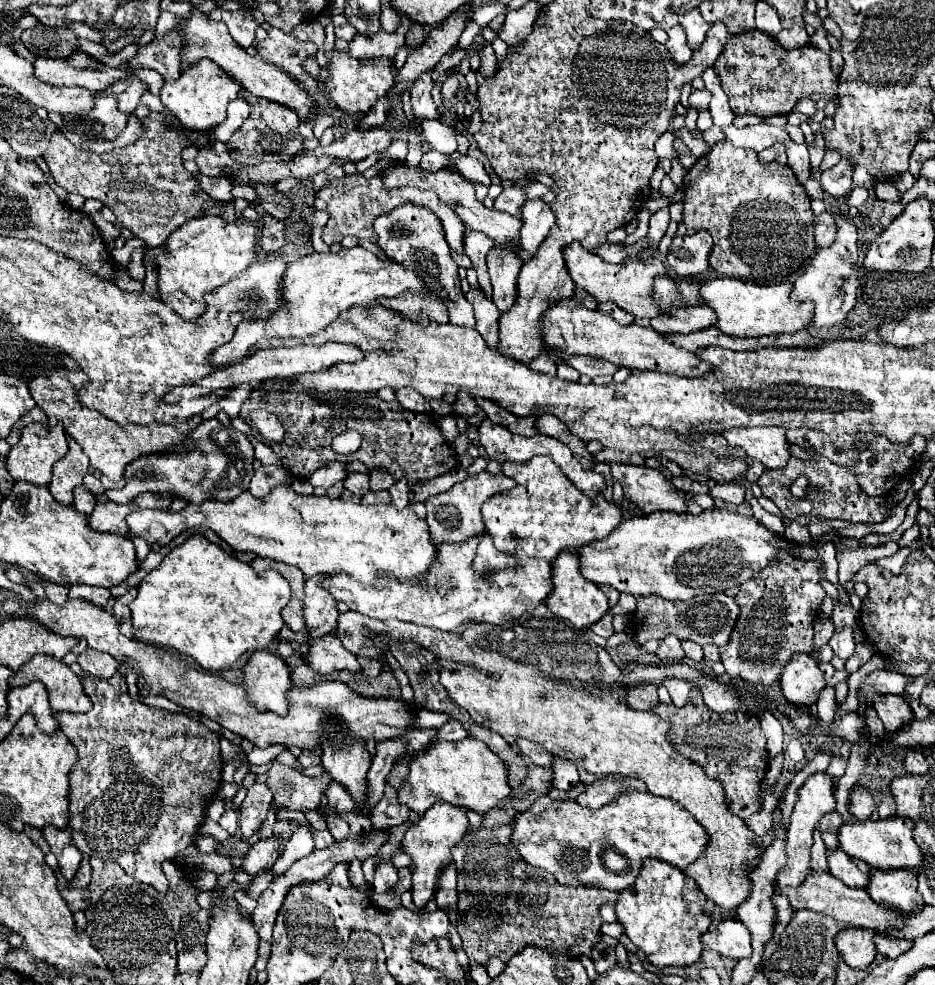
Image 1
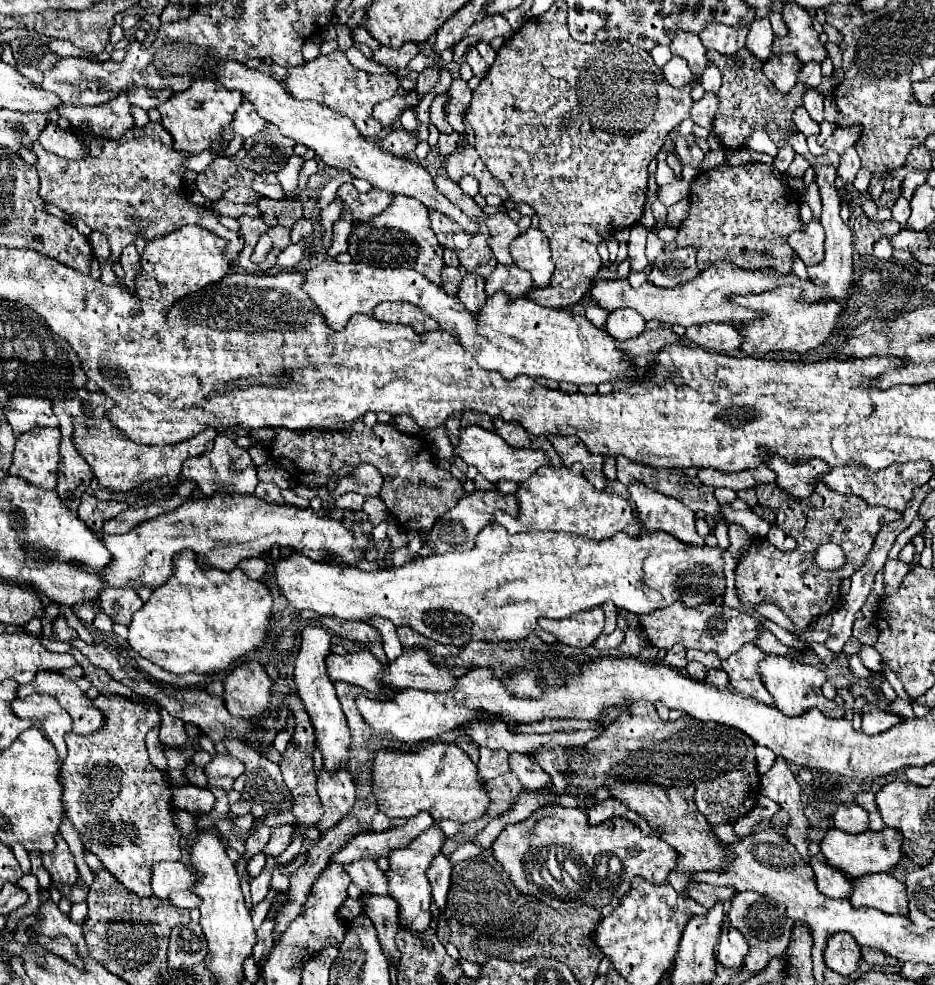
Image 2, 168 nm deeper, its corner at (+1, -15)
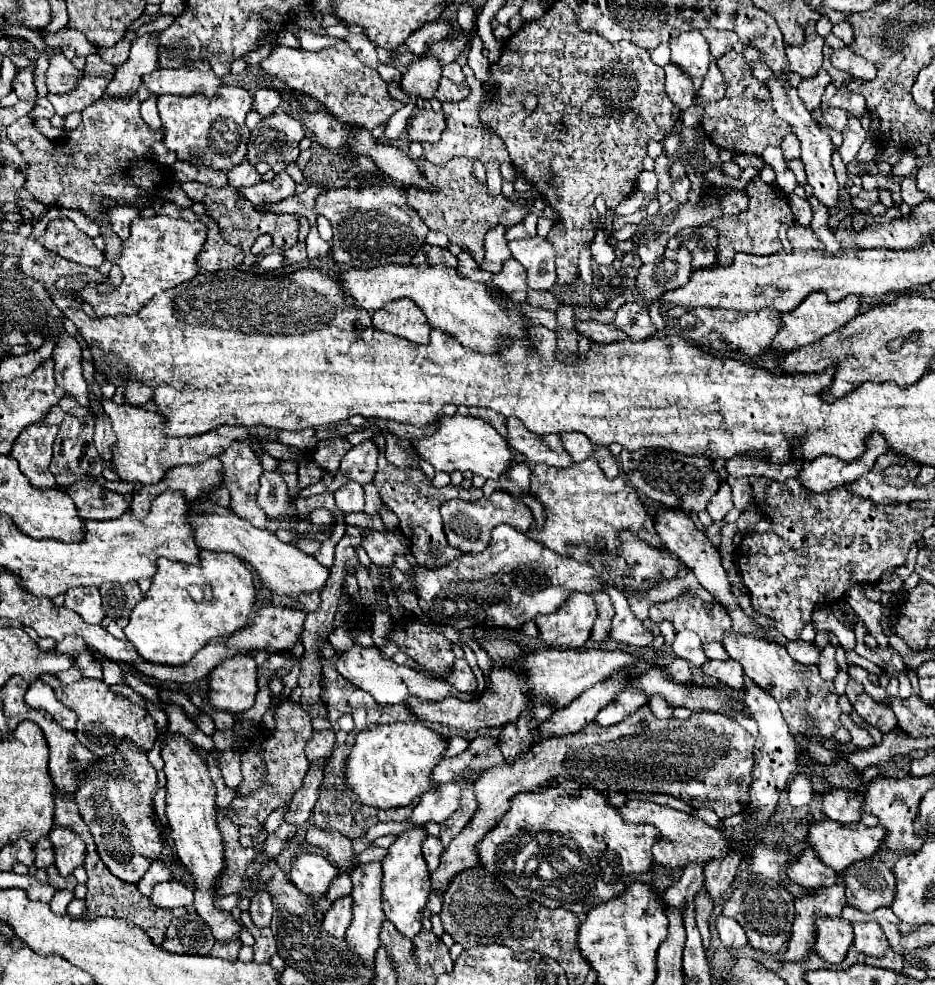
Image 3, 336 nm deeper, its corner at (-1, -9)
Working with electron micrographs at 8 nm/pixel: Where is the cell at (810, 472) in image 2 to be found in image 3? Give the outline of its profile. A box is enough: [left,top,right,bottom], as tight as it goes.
[798,437,886,493]

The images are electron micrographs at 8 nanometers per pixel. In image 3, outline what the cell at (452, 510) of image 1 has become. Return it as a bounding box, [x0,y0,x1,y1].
[440,491,534,553]

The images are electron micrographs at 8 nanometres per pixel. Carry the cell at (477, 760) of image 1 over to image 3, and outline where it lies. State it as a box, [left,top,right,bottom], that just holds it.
[346,723,446,809]

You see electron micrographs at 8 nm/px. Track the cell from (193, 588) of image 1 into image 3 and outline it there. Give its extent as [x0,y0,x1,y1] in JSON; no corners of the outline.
[124,551,256,667]

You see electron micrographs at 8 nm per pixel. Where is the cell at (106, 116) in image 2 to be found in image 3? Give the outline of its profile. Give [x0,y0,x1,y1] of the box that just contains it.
[106,33,158,97]

